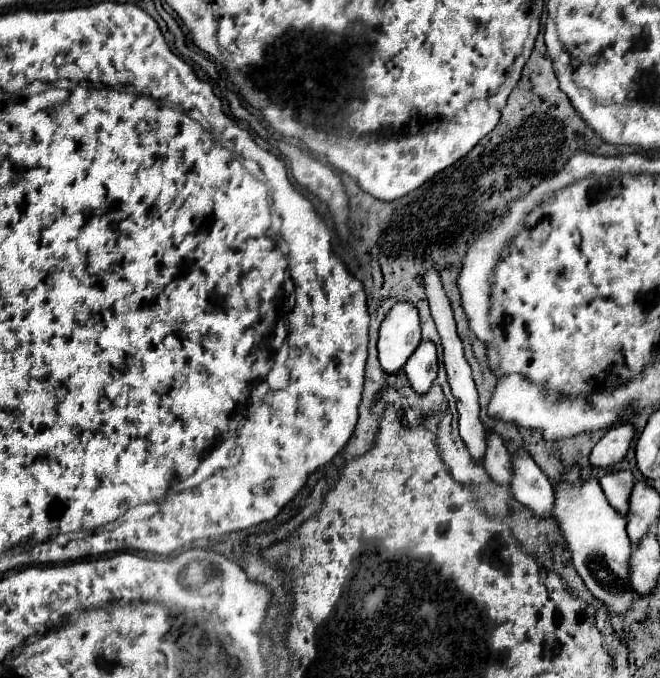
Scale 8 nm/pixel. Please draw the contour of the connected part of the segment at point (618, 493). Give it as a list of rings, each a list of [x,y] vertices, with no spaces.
[[[629,469],[611,471],[611,473],[607,473],[605,477],[599,479],[599,485],[601,485],[607,501],[621,515],[627,513],[627,501],[629,501],[629,493],[631,493],[633,483],[635,483],[635,479],[633,479]]]

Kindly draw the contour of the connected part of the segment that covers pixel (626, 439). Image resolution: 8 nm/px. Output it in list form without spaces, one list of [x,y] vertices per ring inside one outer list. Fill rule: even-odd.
[[[619,423],[607,429],[607,433],[599,439],[599,443],[591,451],[591,465],[595,467],[611,467],[619,463],[629,445],[635,437],[635,425],[633,423]]]

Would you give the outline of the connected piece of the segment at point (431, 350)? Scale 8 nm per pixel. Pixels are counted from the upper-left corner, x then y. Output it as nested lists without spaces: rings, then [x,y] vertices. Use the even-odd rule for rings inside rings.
[[[423,341],[417,353],[405,363],[405,373],[417,393],[425,393],[437,379],[437,349],[431,341]]]

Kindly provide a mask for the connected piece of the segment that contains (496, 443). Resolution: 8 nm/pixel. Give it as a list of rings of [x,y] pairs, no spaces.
[[[487,431],[487,449],[485,449],[485,457],[483,457],[483,467],[485,471],[491,475],[493,481],[509,485],[509,477],[511,477],[511,463],[509,463],[509,451],[503,445],[503,439],[493,433]]]

